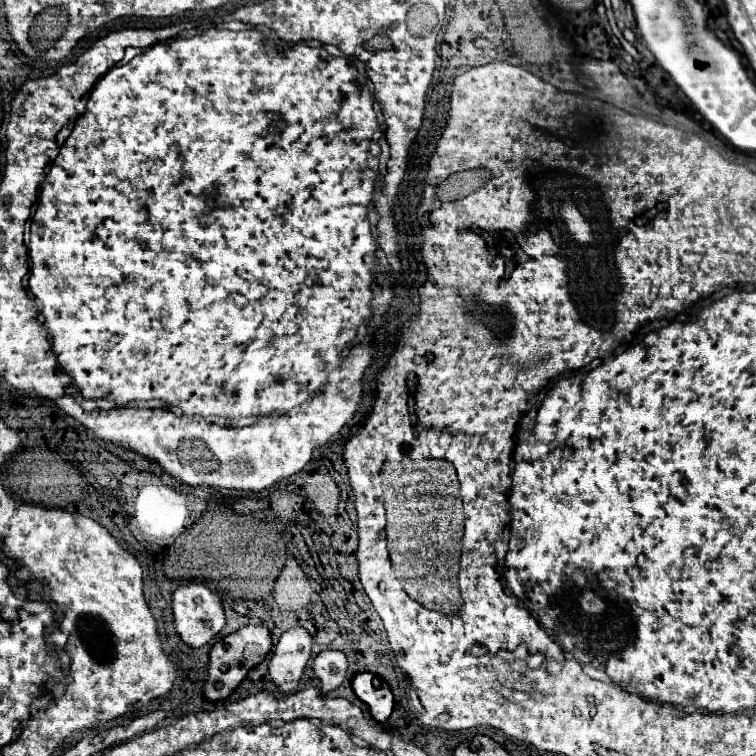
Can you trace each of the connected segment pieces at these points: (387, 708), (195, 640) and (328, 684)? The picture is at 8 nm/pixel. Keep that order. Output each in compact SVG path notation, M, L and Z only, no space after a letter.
M359 672L351 680L351 688L357 698L369 706L371 718L385 722L393 712L393 694L387 682L371 672Z
M183 582L183 586L179 586L173 594L173 624L183 644L189 648L205 646L225 626L225 614L219 596L215 596L203 582Z
M323 650L313 660L313 672L321 682L321 692L327 694L341 686L347 672L347 658L339 650Z

